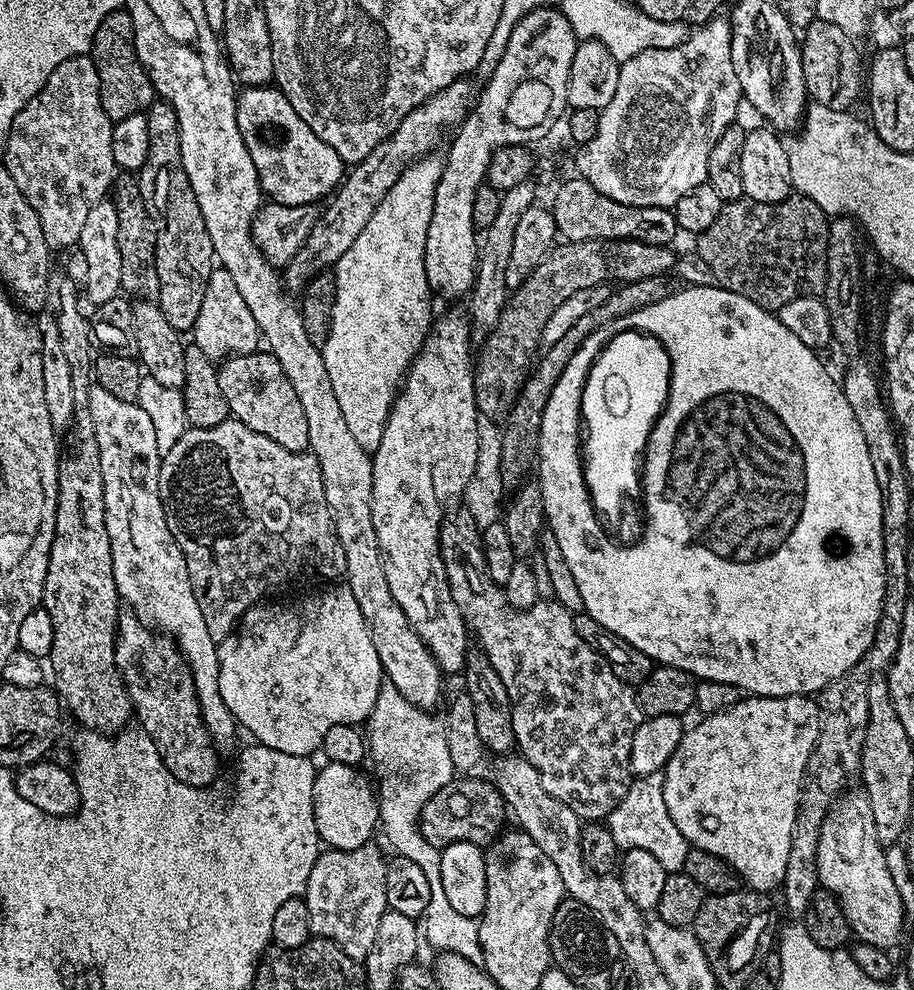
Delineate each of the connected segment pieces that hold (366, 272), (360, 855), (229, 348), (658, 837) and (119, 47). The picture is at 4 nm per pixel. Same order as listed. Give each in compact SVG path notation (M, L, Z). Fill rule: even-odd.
M396 182L382 198L366 228L334 265L336 305L332 311L332 328L322 345L324 361L332 389L354 438L372 450L380 446L381 429L388 420L393 399L434 323L434 293L427 284L424 260L418 260L424 258L422 244L426 244L434 200L432 184Z
M376 842L349 852L324 850L310 870L306 901L311 916L311 931L341 946L361 944L364 950L376 945L378 926L388 906L388 865Z
M215 267L211 272L192 335L194 335L193 343L199 345L203 353L214 362L222 362L227 358L252 353L259 349L258 342L260 343L262 337L250 312L248 300L243 298L234 276L224 267Z
M656 772L633 779L622 802L618 802L618 806L606 818L606 830L614 838L617 849L650 850L650 854L654 854L654 858L662 862L664 872L684 871L690 845L682 830L674 826L674 818L670 818L670 810L666 810L664 777L661 773Z
M127 10L111 12L106 14L106 18L102 18L102 26L94 34L90 55L98 70L102 108L113 122L144 112L151 107L158 92L135 53L135 30Z

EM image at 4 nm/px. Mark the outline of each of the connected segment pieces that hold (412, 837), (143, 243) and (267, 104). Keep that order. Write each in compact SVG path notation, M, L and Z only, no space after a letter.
M391 684L381 687L372 713L376 716L376 733L369 739L369 757L376 772L379 827L399 855L423 864L439 863L441 853L422 832L420 820L430 798L452 783L456 776L448 750L445 721L410 703Z
M131 175L119 177L114 188L114 203L118 210L118 250L122 254L120 287L129 297L155 301L160 295L156 269L156 227L144 204L140 187Z
M245 87L239 93L236 108L238 126L257 167L260 187L273 201L291 207L315 204L344 180L346 164L342 156L316 136L317 129L299 117L280 88Z

